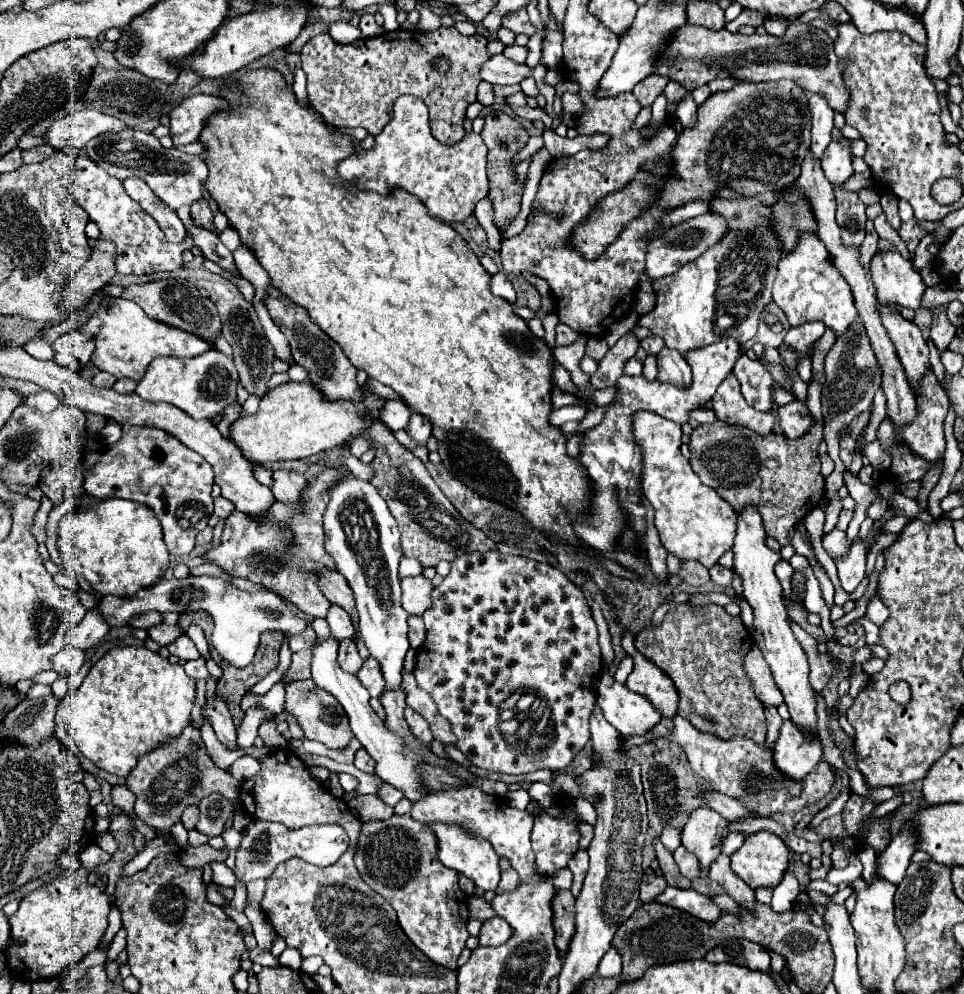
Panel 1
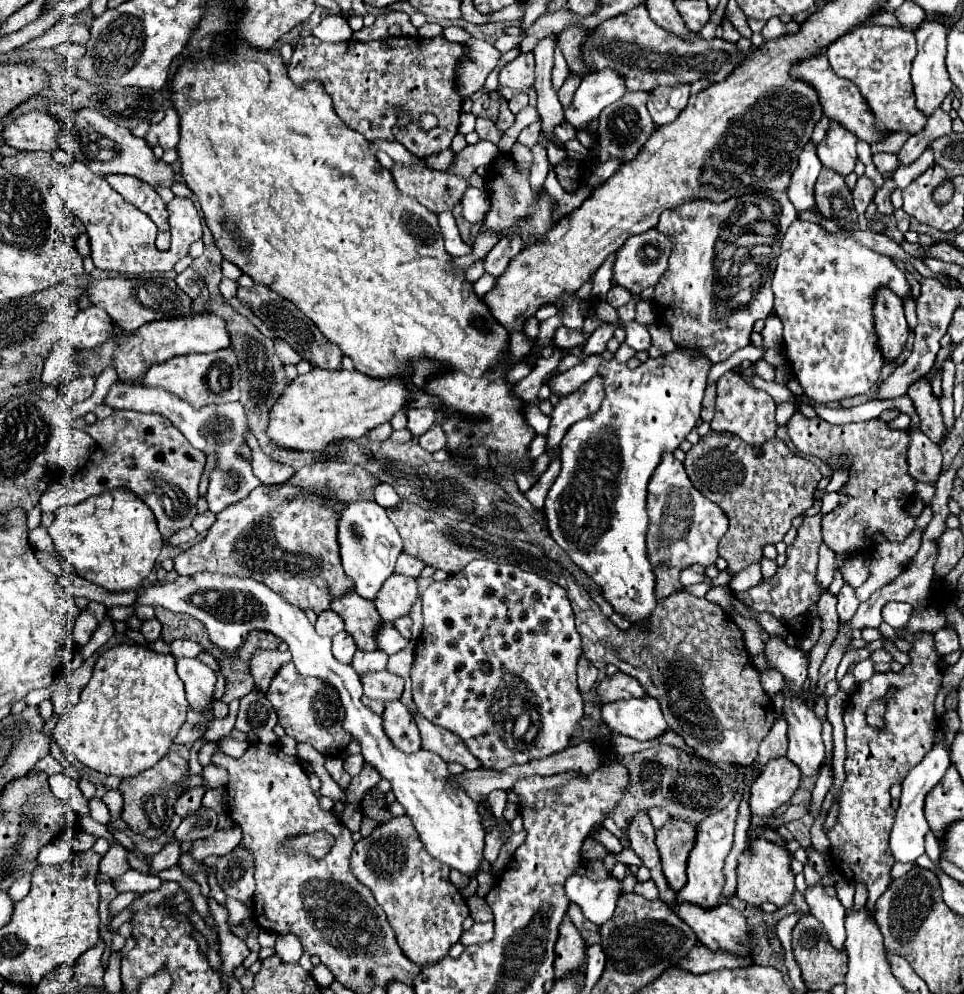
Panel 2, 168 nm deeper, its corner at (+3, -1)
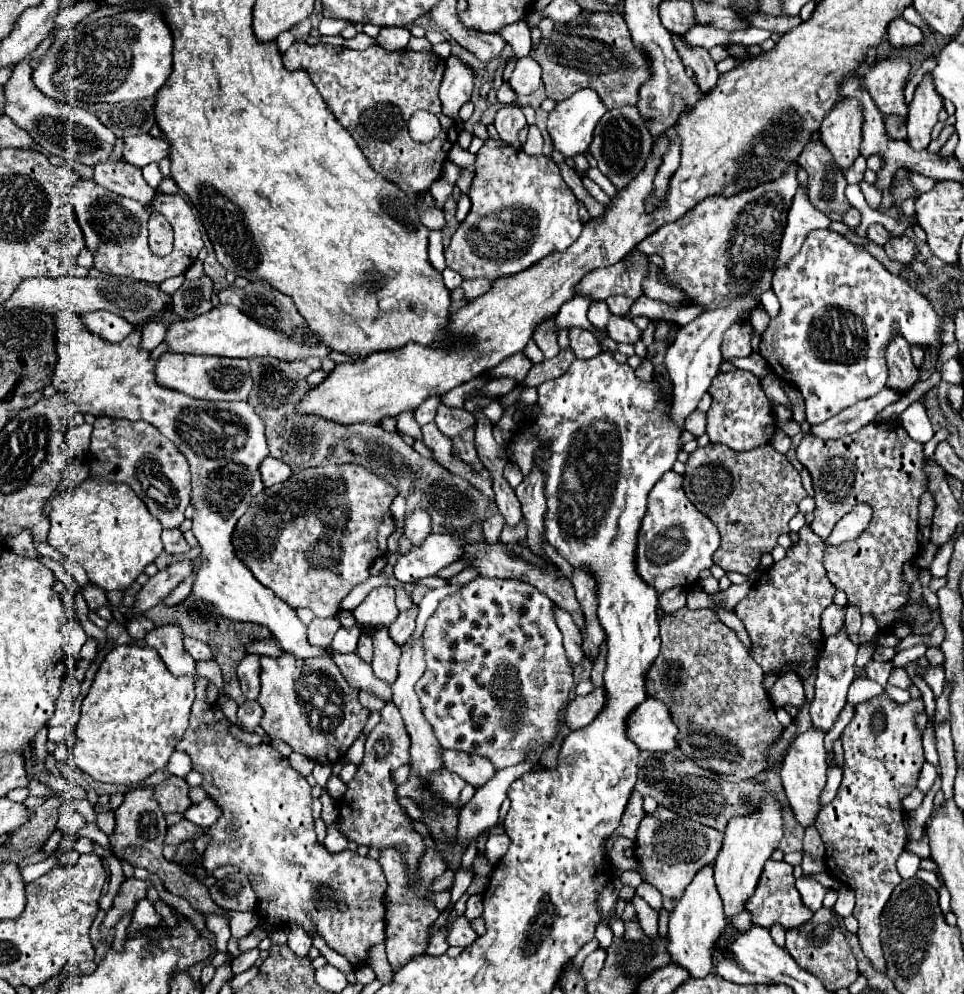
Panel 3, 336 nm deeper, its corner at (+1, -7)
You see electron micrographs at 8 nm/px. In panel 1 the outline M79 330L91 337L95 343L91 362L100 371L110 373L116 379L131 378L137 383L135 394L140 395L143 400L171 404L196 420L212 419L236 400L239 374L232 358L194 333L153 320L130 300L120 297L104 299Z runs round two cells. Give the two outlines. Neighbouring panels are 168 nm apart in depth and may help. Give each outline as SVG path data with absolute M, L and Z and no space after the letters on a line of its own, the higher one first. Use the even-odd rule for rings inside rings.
M120 297L104 299L79 330L94 341L91 362L100 371L110 373L116 379L131 378L136 383L142 380L149 364L158 357L193 358L215 349L210 341L203 341L194 333L153 320L136 303Z
M213 349L193 358L158 357L152 360L142 380L137 382L135 394L148 402L171 404L186 412L188 416L201 420L212 419L219 412L223 412L228 404L232 404L237 397L237 386L239 386L239 374L233 359L218 349Z

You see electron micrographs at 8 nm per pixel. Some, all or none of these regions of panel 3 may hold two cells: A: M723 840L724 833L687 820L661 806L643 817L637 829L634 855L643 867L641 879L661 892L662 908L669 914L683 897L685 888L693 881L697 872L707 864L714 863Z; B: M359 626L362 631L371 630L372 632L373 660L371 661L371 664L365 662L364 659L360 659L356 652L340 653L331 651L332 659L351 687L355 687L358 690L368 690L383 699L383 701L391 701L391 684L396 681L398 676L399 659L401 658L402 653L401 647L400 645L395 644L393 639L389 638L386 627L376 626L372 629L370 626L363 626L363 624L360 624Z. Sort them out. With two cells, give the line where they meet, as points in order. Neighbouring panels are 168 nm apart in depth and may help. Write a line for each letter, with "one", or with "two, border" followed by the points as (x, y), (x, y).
A: one
B: two, border (371, 664), (372, 672), (390, 685)

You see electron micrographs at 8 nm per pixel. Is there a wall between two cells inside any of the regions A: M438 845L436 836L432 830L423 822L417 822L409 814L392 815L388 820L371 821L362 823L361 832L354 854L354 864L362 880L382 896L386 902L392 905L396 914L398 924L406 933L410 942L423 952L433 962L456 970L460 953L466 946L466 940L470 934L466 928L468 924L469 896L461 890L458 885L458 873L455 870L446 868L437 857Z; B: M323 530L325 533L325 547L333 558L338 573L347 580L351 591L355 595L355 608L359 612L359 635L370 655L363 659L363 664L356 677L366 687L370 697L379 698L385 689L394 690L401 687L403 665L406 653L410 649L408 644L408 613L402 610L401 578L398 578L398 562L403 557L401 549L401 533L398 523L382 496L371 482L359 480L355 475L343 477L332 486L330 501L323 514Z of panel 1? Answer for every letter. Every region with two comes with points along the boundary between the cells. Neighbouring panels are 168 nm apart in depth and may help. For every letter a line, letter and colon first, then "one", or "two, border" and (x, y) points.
A: one
B: two, border (371, 654), (379, 664), (385, 681), (385, 688)

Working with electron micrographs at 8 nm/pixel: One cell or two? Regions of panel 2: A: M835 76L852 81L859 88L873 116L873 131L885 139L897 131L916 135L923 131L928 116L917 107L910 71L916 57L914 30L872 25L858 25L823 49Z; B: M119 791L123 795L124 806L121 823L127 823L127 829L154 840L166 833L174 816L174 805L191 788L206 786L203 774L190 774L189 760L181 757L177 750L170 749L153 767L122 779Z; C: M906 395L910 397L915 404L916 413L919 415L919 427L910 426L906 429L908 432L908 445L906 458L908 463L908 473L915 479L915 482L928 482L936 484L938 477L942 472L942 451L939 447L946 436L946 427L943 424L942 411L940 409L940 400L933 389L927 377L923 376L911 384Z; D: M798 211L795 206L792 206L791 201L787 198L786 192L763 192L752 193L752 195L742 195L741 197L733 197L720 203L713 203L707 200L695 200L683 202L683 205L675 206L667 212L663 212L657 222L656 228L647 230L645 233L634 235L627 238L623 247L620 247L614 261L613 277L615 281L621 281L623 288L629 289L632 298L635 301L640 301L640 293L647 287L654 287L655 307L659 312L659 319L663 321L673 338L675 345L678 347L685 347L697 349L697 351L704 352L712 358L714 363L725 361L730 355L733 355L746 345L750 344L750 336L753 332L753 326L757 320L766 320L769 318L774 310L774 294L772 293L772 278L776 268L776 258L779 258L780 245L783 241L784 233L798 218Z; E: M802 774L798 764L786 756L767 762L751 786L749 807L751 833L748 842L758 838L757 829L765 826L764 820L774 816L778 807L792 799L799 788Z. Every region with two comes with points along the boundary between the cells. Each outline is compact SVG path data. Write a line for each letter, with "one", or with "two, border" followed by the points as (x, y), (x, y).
A: one
B: one
C: two, border (917, 428), (928, 436), (939, 444)
D: two, border (655, 228), (665, 232), (672, 239), (673, 247), (667, 259), (667, 266), (654, 286)
E: one

